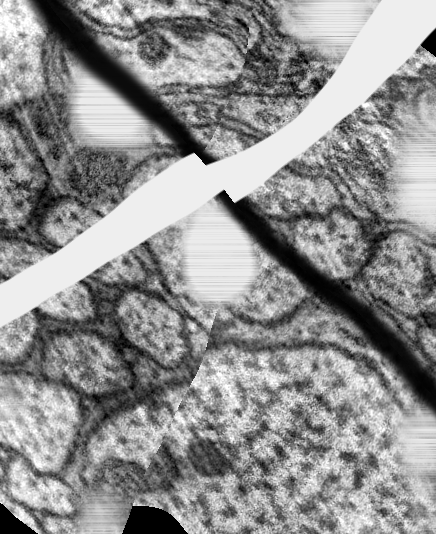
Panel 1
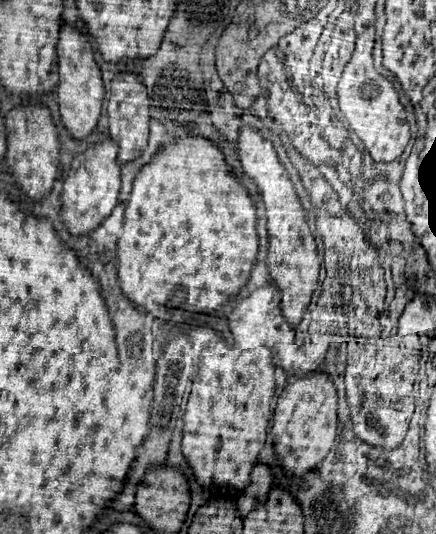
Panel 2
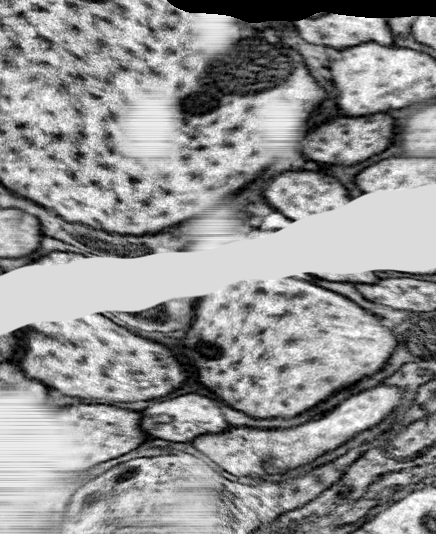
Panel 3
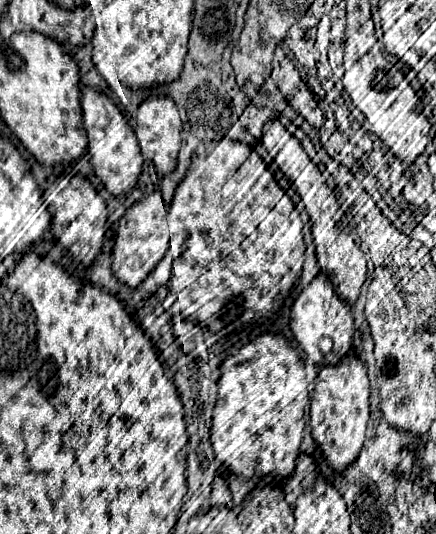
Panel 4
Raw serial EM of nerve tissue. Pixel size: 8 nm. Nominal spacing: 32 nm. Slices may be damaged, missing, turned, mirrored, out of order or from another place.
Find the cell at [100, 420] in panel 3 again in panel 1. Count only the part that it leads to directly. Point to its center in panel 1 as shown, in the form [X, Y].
[413, 277]

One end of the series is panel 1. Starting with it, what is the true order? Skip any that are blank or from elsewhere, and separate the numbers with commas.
1, 4, 3, 2

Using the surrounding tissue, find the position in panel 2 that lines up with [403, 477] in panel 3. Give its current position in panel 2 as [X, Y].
[324, 116]

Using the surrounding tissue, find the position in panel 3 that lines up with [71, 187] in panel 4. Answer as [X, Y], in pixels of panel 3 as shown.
[380, 138]

